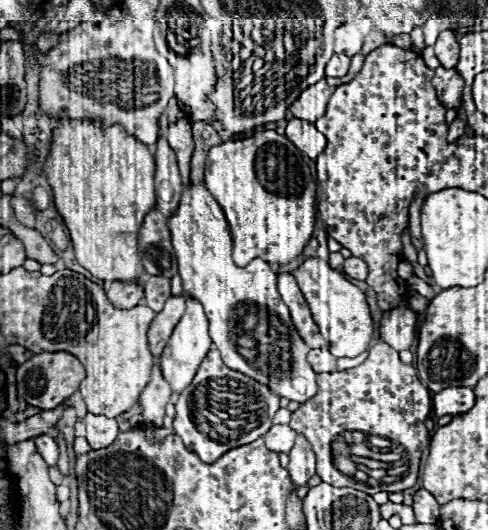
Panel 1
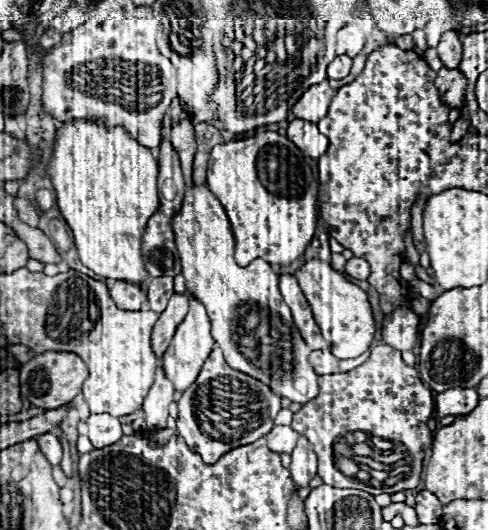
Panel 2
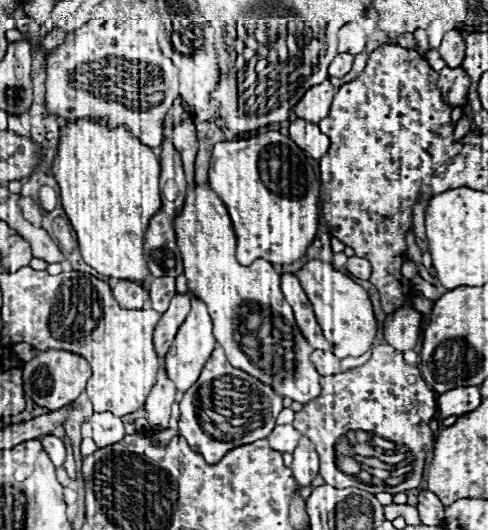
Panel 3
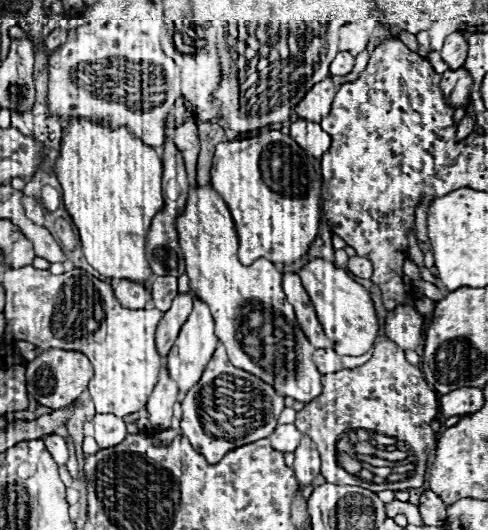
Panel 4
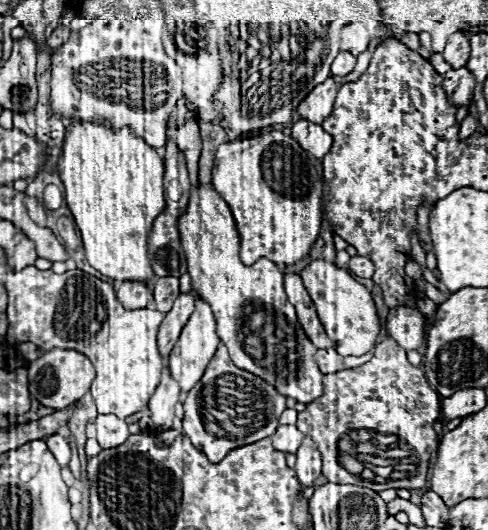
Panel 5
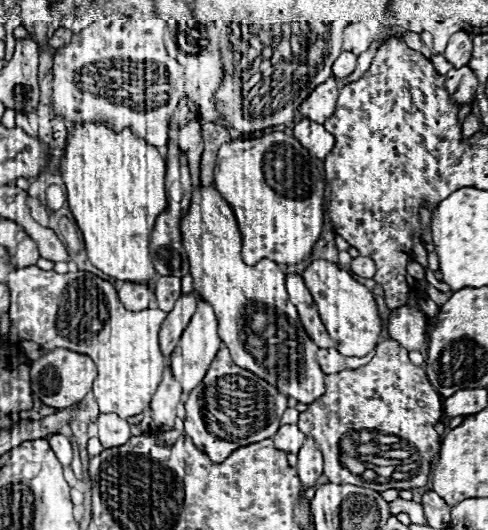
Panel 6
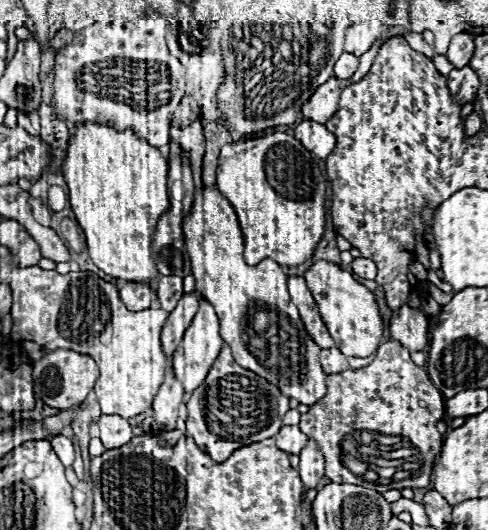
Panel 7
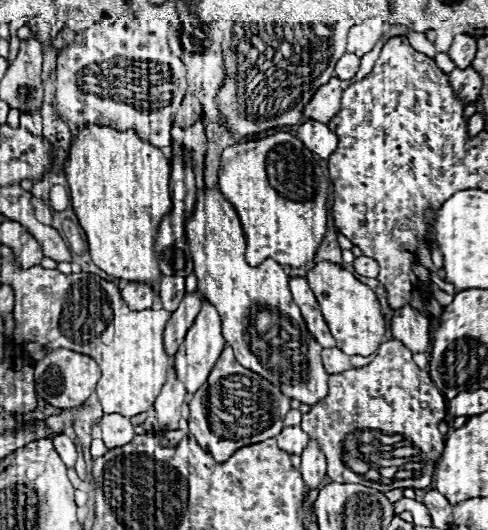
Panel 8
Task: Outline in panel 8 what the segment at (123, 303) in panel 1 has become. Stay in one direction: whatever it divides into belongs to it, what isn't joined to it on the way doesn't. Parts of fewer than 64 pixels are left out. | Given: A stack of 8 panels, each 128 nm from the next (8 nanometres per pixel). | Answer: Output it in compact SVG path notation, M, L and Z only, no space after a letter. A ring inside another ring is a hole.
M128 282L126 288L122 290L122 300L128 304L130 310L146 310L146 308L152 308L154 292L146 284Z

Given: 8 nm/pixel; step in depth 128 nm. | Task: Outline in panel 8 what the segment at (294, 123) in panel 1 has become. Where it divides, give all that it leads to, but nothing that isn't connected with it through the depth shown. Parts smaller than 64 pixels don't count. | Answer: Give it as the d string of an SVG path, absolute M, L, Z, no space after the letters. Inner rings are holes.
M308 120L297 129L296 138L300 138L304 142L304 146L312 152L316 152L320 158L328 158L338 144L338 138L334 132L328 130L326 124L316 122L316 120Z

